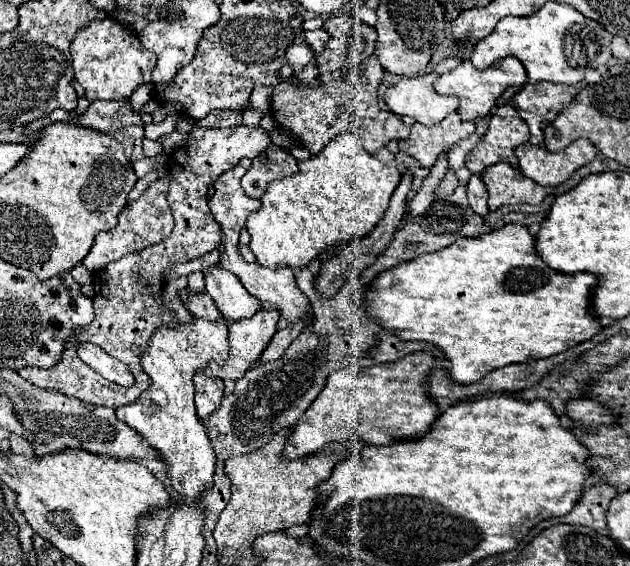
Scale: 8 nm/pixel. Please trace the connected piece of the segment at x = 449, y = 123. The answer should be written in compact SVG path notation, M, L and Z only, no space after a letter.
M453 112L445 120L435 126L413 124L411 132L419 132L419 136L411 136L399 142L399 150L417 158L423 168L431 168L435 164L439 152L451 150L459 140L465 140L475 130L473 122L459 120L459 114Z

